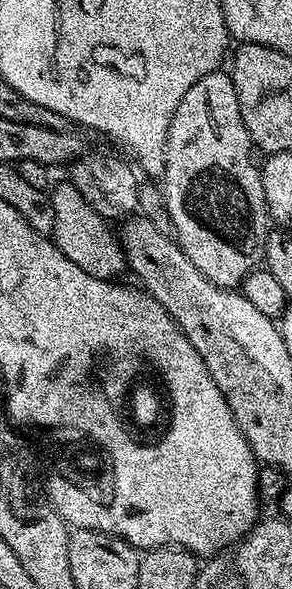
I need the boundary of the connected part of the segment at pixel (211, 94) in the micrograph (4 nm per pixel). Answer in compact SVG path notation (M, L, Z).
M217 70L198 78L198 82L186 90L186 98L178 102L174 118L170 118L162 177L164 208L172 223L171 231L176 245L219 288L239 289L245 278L261 267L264 258L270 217L262 190L260 168L252 161L252 152L254 145L238 110L238 94L234 94L231 75L227 71Z

